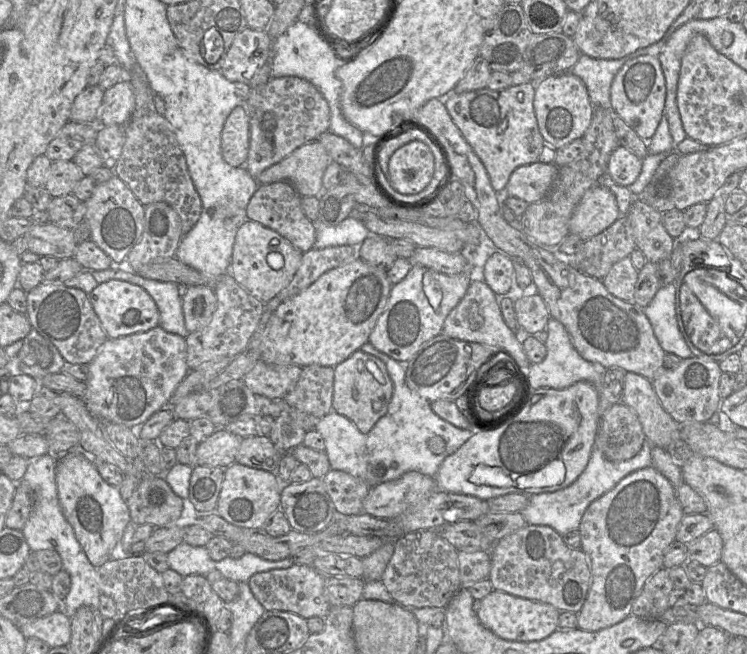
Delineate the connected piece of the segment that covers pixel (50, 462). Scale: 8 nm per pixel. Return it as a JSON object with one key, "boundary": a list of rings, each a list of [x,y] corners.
{"boundary":[[[50,454],[29,458],[29,465],[20,482],[27,483],[34,490],[36,501],[31,516],[22,531],[31,552],[52,549],[61,556],[63,569],[71,577],[71,588],[63,601],[63,607],[57,611],[63,611],[71,618],[81,606],[88,606],[93,611],[98,611],[102,592],[98,586],[97,567],[89,561],[76,538],[72,525],[61,509],[56,484],[56,466],[57,460]]]}

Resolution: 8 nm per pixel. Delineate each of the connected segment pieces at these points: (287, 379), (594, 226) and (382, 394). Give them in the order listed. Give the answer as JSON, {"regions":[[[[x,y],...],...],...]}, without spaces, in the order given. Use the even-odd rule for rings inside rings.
{"regions":[[[[259,360],[242,381],[256,394],[282,400],[297,383],[301,370],[297,365],[273,365]]],[[[599,182],[579,201],[569,220],[569,231],[586,241],[612,225],[619,216],[614,193]]],[[[360,349],[334,368],[333,411],[351,420],[362,433],[368,433],[383,417],[393,395],[393,382],[385,363]]]]}

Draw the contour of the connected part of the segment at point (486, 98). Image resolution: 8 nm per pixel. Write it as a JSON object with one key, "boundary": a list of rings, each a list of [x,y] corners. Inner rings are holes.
{"boundary":[[[523,83],[502,90],[485,87],[460,94],[451,91],[448,94],[443,99],[447,111],[482,161],[496,192],[506,187],[510,175],[517,167],[538,162],[545,140],[534,111],[533,84]]]}

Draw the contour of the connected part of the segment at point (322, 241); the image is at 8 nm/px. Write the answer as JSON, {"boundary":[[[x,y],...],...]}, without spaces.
{"boundary":[[[352,214],[335,226],[317,228],[314,248],[342,245],[358,247],[369,235],[361,218]]]}

